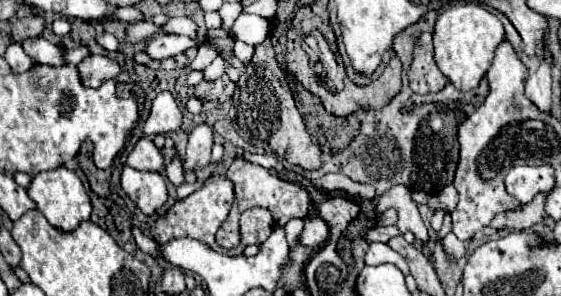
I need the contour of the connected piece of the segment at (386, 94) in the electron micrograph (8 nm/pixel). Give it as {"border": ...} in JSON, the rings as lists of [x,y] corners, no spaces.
{"border":[[[397,56],[391,58],[385,72],[367,86],[353,86],[345,80],[339,92],[329,92],[325,86],[315,86],[315,78],[297,78],[305,90],[319,96],[325,110],[337,118],[347,118],[357,110],[381,110],[397,92],[401,92],[401,62]]]}

